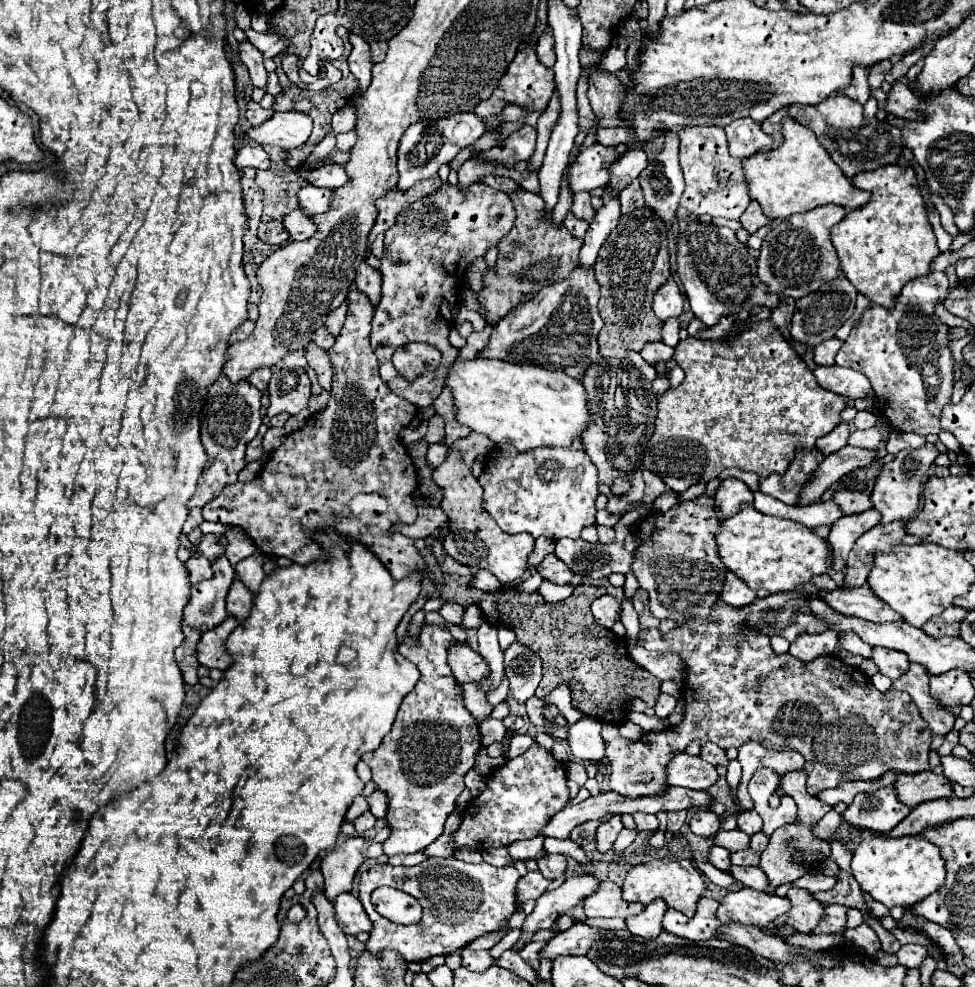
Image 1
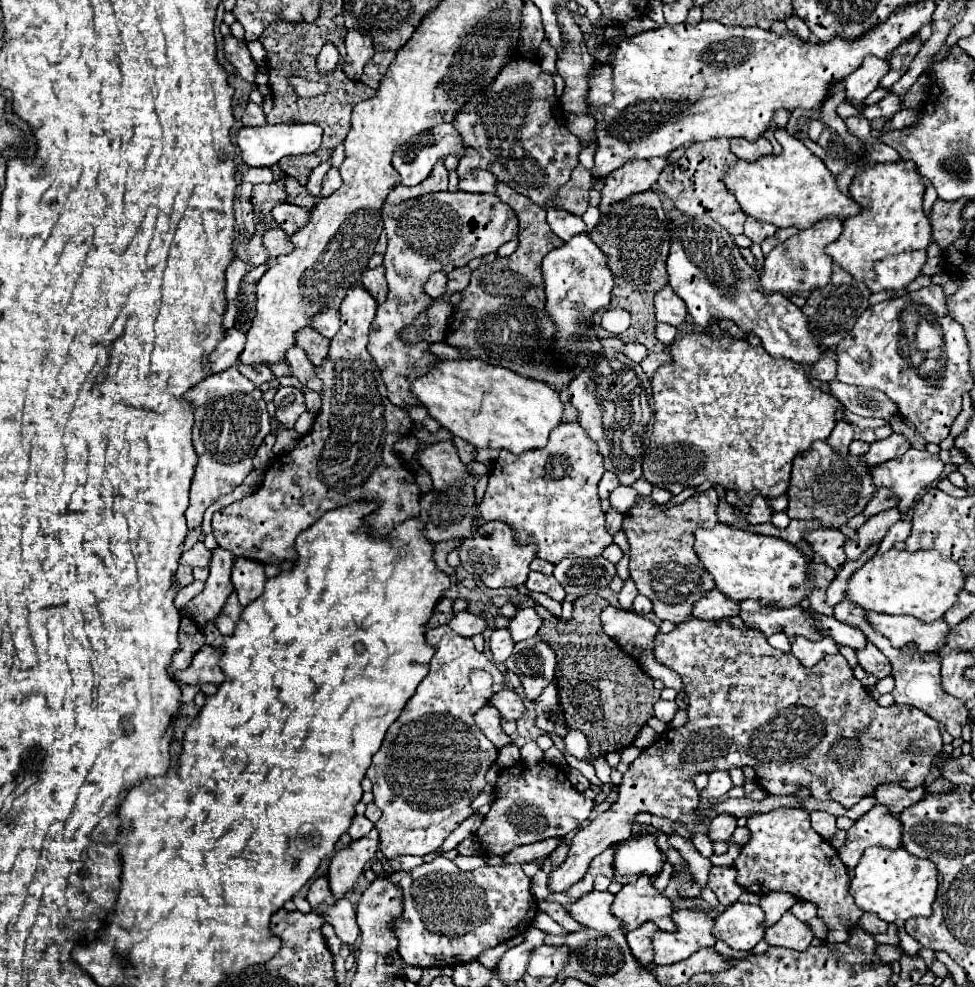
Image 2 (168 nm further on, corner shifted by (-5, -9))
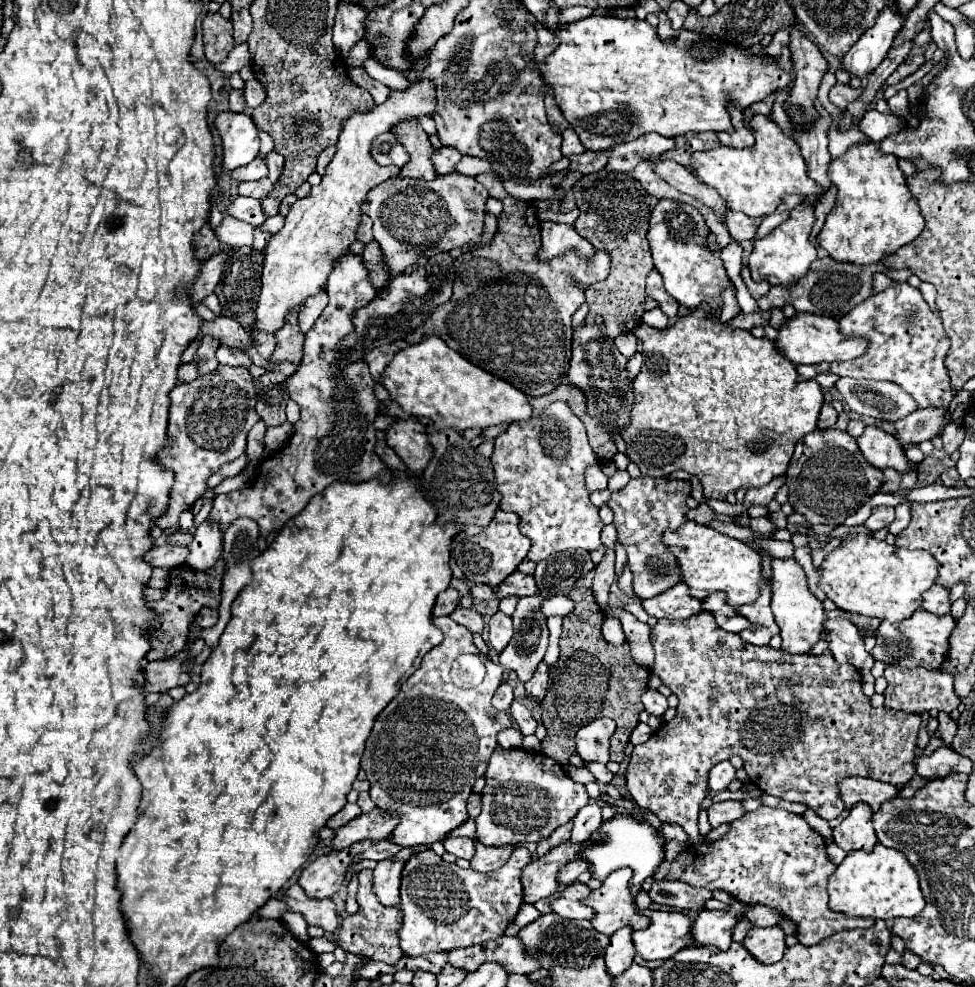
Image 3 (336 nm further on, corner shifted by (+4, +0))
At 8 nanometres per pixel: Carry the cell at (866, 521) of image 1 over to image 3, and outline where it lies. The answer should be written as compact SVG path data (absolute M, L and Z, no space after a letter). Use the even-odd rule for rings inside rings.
M875 507L871 511L871 517L865 521L865 527L869 527L871 531L889 527L889 523L895 519L895 509L893 507Z

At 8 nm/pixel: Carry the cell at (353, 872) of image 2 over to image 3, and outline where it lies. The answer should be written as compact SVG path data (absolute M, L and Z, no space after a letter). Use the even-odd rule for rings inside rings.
M375 807L373 811L363 813L357 819L349 821L347 825L339 827L335 831L333 849L347 849L353 843L363 839L373 839L373 841L387 839L397 825L399 825L399 819L395 819L395 815Z

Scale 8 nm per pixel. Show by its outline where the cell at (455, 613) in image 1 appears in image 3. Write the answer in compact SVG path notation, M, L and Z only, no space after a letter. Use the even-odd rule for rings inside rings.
M457 607L449 617L451 617L455 623L467 627L471 633L477 633L477 635L483 633L483 617L481 617L481 613L475 611L475 609Z

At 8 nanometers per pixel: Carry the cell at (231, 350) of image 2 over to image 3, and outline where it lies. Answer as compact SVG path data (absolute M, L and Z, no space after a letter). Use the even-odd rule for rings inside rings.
M195 363L181 365L179 371L177 371L177 379L179 379L181 383L191 383L195 377L197 377L197 365L195 365Z

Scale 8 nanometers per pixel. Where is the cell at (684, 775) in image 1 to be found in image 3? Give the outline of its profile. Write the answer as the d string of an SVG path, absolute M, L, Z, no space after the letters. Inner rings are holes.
M729 761L717 763L709 773L709 789L711 791L723 791L727 785L735 779L735 767Z

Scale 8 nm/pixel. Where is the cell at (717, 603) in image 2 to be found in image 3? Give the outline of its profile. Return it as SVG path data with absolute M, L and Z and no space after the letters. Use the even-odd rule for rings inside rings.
M677 583L675 587L641 601L641 607L647 615L657 619L687 619L701 611L701 601L689 595L685 583Z

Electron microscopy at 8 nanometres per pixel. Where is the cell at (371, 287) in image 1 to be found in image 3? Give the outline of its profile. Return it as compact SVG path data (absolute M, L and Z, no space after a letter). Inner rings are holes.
M375 239L365 245L363 259L365 259L365 265L369 269L369 279L371 279L373 287L381 289L383 283L387 283L387 279L389 279L389 271L387 271L387 263L383 259L383 251Z

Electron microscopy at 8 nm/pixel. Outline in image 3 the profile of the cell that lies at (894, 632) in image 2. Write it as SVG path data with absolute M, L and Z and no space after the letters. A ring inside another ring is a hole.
M923 609L915 611L907 621L901 621L897 625L883 621L877 629L877 645L871 649L871 657L887 665L897 663L899 667L905 669L913 667L927 667L931 671L941 669L941 663L947 661L947 643L953 629L955 629L955 619L951 617L951 613L933 615Z

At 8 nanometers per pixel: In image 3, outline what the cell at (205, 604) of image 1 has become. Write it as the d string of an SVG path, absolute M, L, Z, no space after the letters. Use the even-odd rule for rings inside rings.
M205 519L195 531L193 531L193 541L189 543L189 555L185 563L193 567L195 571L207 571L209 567L215 565L215 561L221 557L221 539L223 533L211 519Z

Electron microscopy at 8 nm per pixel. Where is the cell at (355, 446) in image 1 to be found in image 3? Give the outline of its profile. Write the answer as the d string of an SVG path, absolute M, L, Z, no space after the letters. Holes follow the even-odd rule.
M347 253L347 255L343 255L343 259L335 261L335 267L327 279L325 291L329 295L329 305L323 309L323 313L317 319L317 323L313 325L313 329L305 335L305 355L301 359L301 365L299 365L297 373L287 379L287 391L289 391L291 399L299 403L301 419L295 423L295 431L293 431L293 437L289 439L289 443L281 451L277 451L273 457L269 457L261 463L261 473L251 487L241 489L241 491L233 491L227 495L219 495L213 501L211 519L217 521L223 531L237 517L249 517L249 519L257 521L261 535L267 537L269 533L279 531L291 517L301 513L305 509L305 505L309 503L309 499L315 493L321 493L325 487L329 487L335 479L349 481L349 483L361 483L361 481L379 477L385 471L383 483L391 481L389 467L383 465L383 461L375 453L373 419L379 413L379 401L373 395L375 381L369 375L367 363L365 361L357 361L351 365L341 363L341 367L339 367L339 363L335 359L337 357L337 351L335 351L337 343L351 331L351 315L359 307L365 307L377 293L377 289L371 287L363 257Z

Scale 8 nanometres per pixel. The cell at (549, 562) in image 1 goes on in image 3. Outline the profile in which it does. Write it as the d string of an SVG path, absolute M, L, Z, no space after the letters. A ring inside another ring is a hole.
M521 571L511 573L499 587L497 587L497 595L499 599L505 597L525 597L525 595L533 595L537 591L535 581L531 575L523 575Z

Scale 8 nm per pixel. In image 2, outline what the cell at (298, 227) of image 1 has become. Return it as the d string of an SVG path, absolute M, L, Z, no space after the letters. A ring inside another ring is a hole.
M274 228L264 234L264 246L272 258L276 258L280 254L288 254L294 248L294 244L290 242L290 236L286 232L280 232L280 228Z

